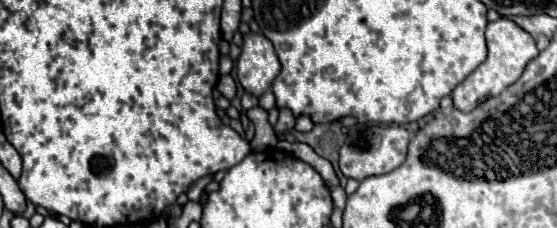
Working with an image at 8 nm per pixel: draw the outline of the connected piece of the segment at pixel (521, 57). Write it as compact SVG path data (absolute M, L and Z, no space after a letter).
M499 18L497 22L489 22L485 38L487 38L487 50L489 50L487 60L475 72L471 72L451 94L455 108L461 112L471 112L471 108L475 108L477 102L483 102L491 96L501 94L523 74L527 62L539 54L535 40L509 18Z

